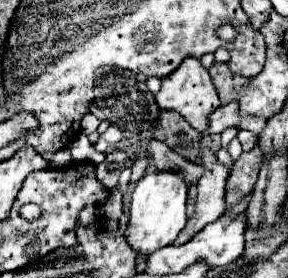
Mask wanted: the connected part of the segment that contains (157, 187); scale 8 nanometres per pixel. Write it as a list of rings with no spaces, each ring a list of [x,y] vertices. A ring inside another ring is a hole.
[[[155,171],[147,173],[135,187],[131,199],[131,217],[125,229],[125,239],[137,255],[149,257],[153,251],[171,245],[179,231],[187,223],[185,215],[185,201],[187,201],[187,183],[171,171]]]

